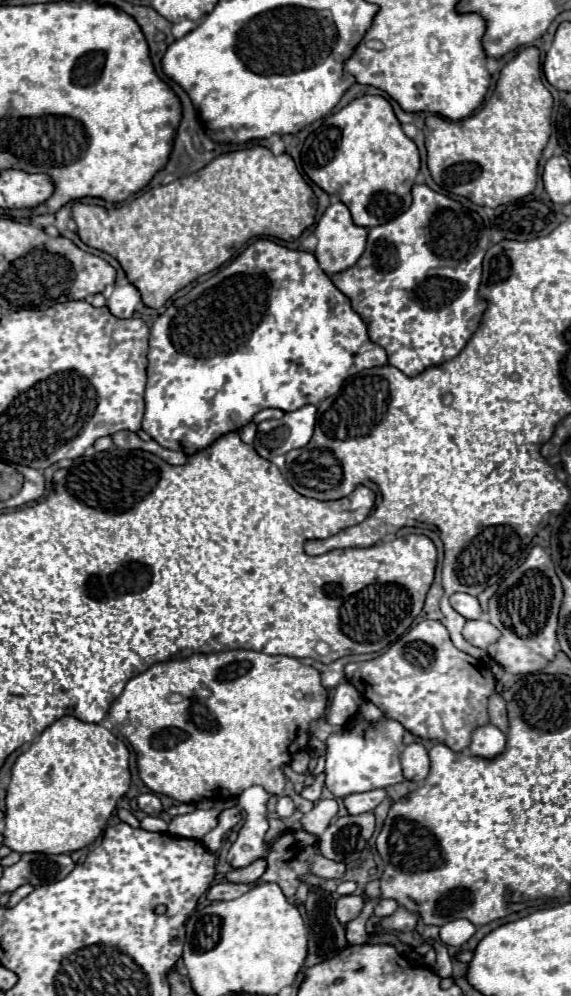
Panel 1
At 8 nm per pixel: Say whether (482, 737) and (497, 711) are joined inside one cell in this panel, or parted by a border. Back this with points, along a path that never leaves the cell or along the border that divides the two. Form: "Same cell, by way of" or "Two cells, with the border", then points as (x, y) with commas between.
Two cells, with the border (490, 723), (493, 724), (493, 726), (496, 726), (499, 730), (501, 730), (501, 732), (503, 732), (503, 734), (506, 735)

